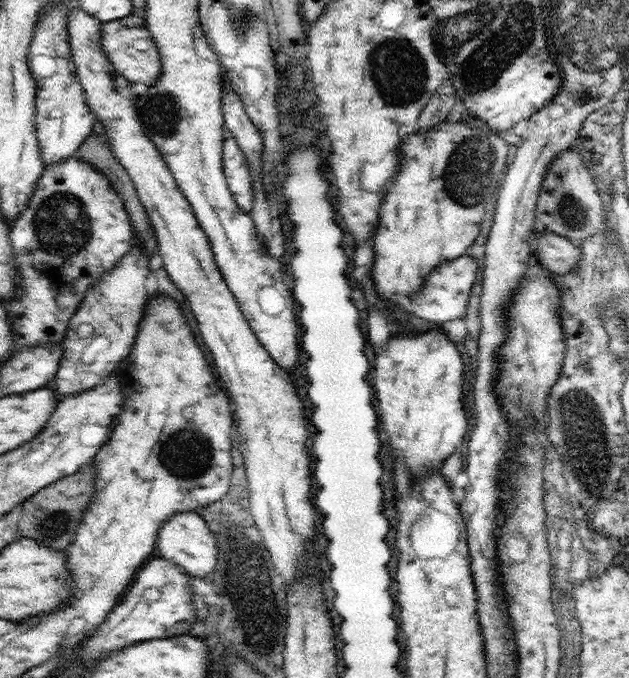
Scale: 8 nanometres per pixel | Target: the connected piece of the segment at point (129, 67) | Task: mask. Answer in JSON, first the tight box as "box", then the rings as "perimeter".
{"box":[100,15,160,88],"perimeter":[[[129,15],[115,21],[102,23],[100,30],[100,45],[104,47],[104,53],[108,55],[108,60],[121,75],[124,75],[131,83],[137,87],[148,88],[154,86],[160,78],[160,53],[156,42],[146,28],[144,18]]]}

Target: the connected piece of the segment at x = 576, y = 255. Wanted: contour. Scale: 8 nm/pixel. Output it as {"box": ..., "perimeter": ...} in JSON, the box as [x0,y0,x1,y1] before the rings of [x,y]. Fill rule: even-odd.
{"box":[530,231,581,274],"perimeter":[[[535,231],[530,240],[531,257],[552,274],[567,274],[578,267],[581,249],[553,231]]]}

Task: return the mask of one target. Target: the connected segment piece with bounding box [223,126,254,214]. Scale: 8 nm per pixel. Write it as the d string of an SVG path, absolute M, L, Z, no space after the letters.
M230 129L223 130L223 169L229 189L232 191L234 202L245 213L253 210L254 183L248 169L248 159Z

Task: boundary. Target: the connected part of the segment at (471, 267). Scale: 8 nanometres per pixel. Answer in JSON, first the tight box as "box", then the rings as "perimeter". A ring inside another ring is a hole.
{"box":[407,255,477,324],"perimeter":[[[463,255],[454,261],[444,262],[444,264],[436,266],[432,271],[427,282],[424,282],[423,290],[418,294],[414,294],[407,301],[409,308],[416,316],[434,322],[434,324],[443,324],[455,318],[464,318],[470,292],[477,280],[476,260]]]}

